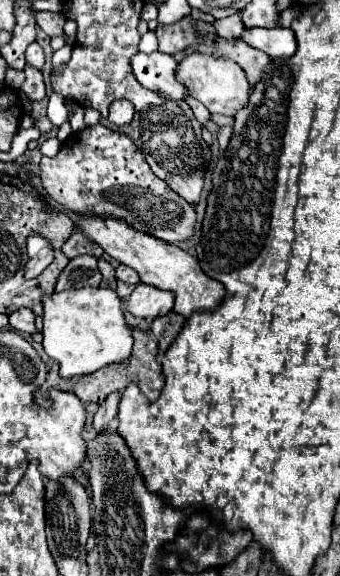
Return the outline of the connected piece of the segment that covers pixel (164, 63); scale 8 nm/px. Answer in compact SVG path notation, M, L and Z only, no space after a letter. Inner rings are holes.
M154 51L154 53L134 53L130 59L132 65L132 73L134 77L140 81L142 87L162 93L168 99L184 99L188 97L188 93L184 93L184 87L180 87L180 83L174 77L174 69L176 69L176 61L172 59L172 55Z

